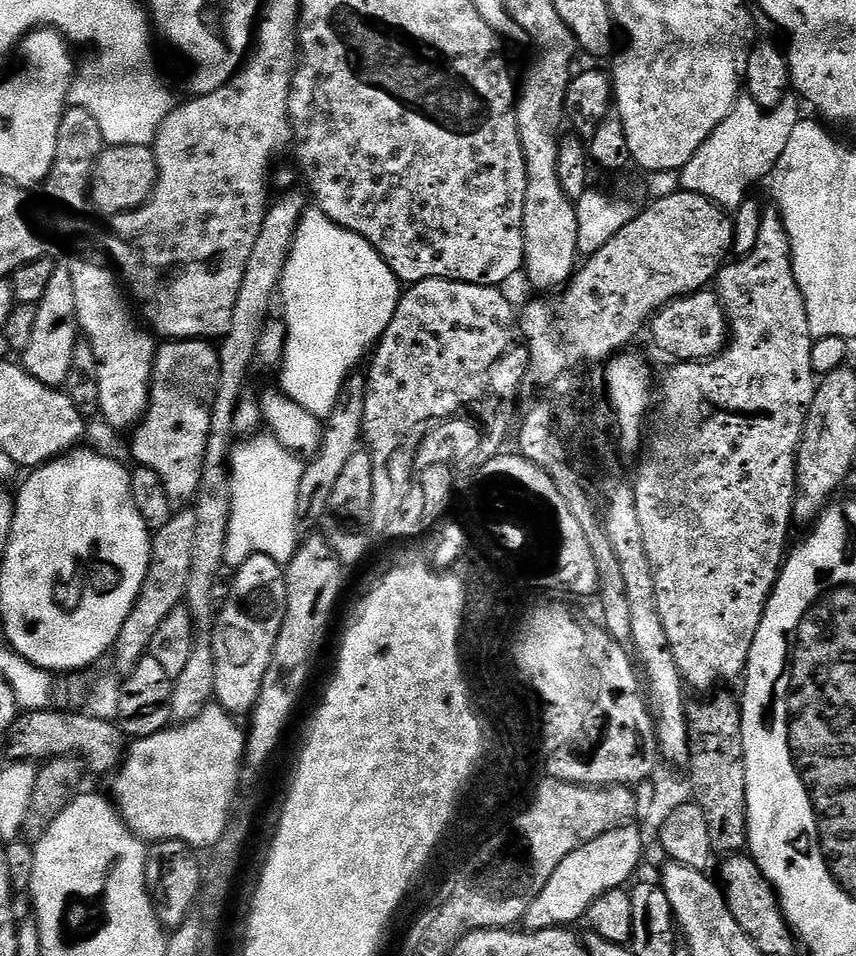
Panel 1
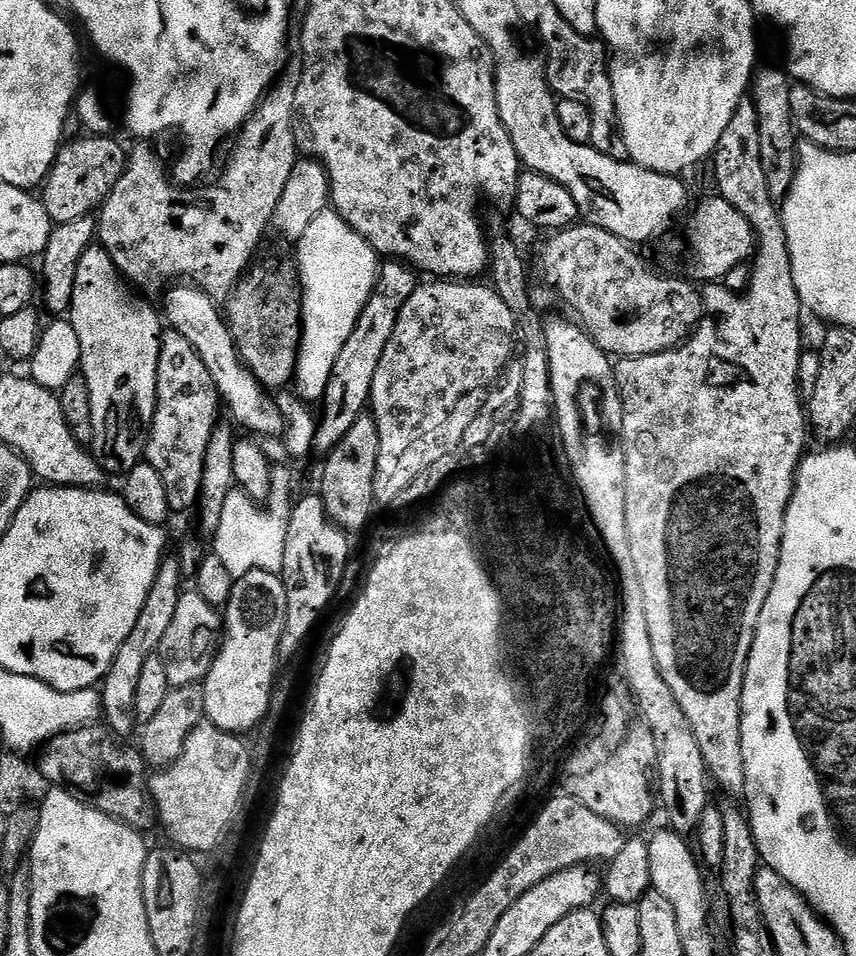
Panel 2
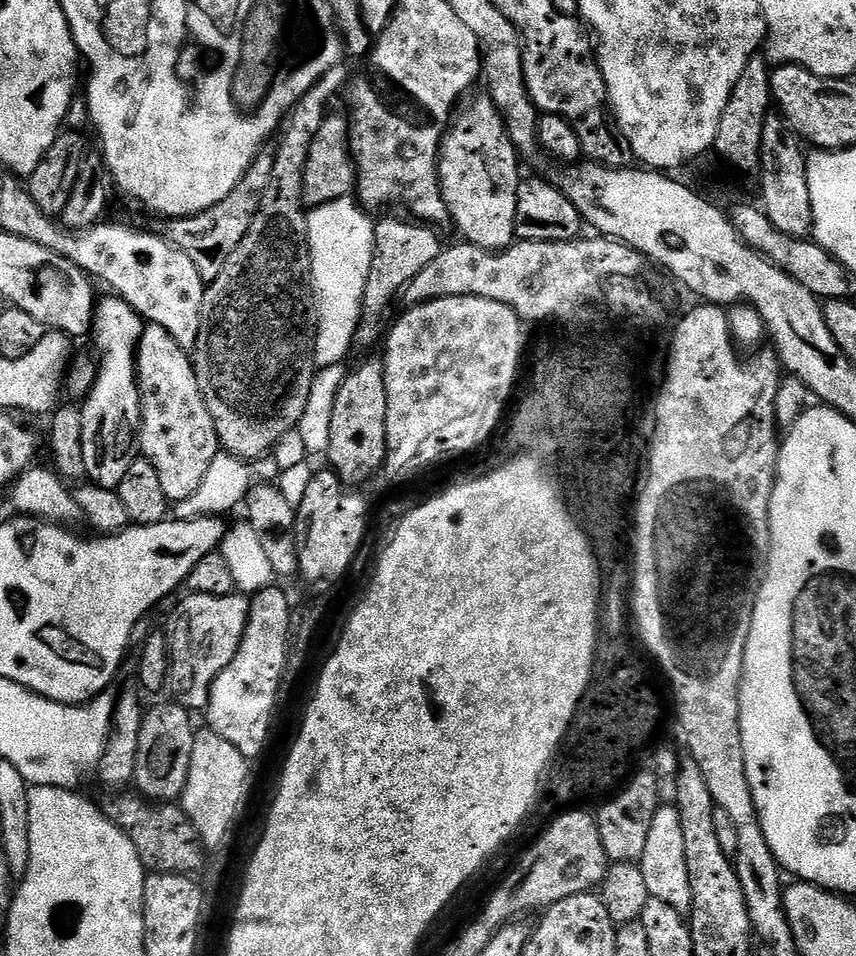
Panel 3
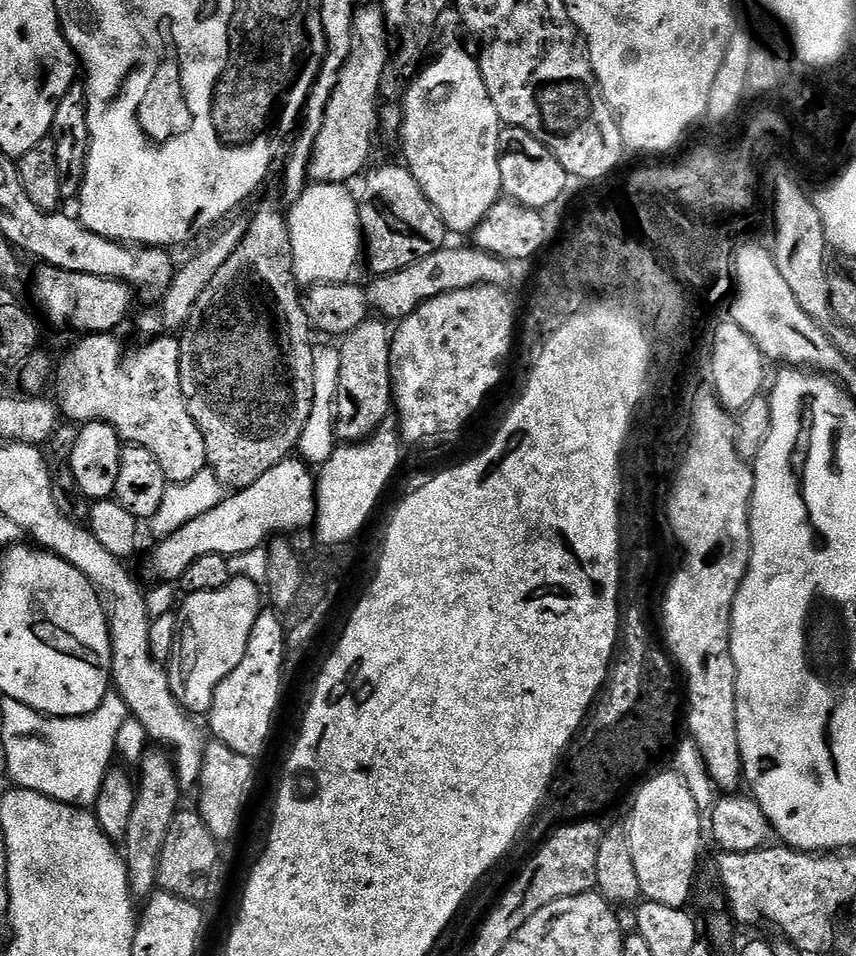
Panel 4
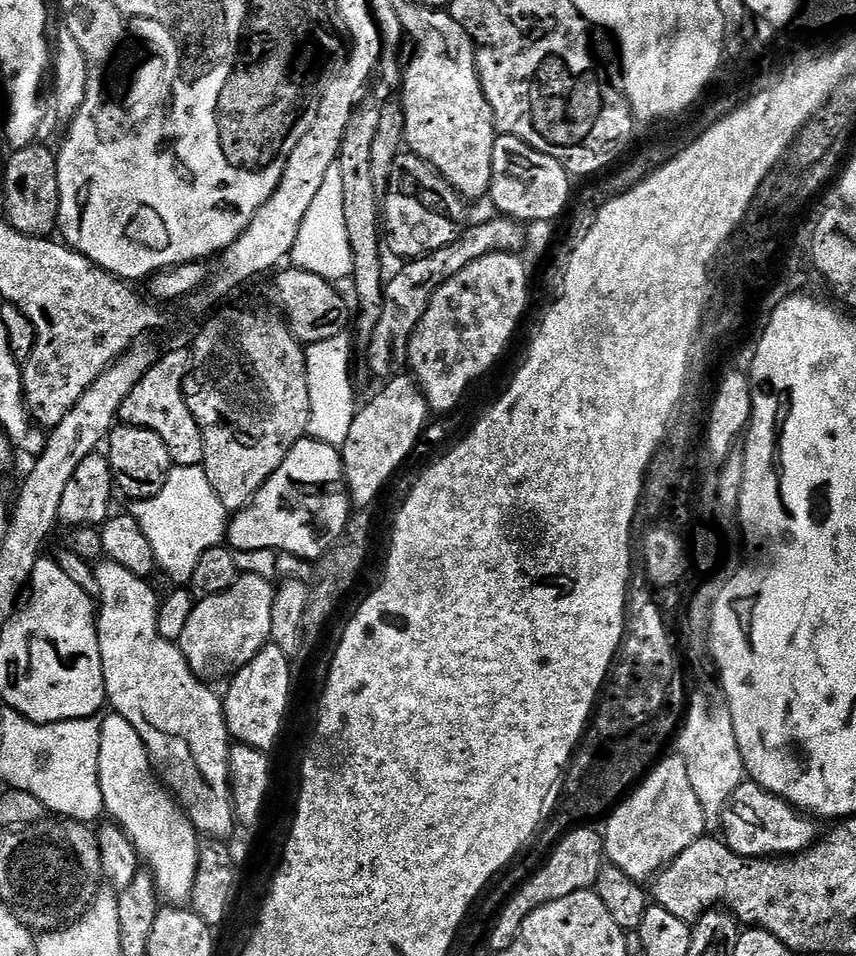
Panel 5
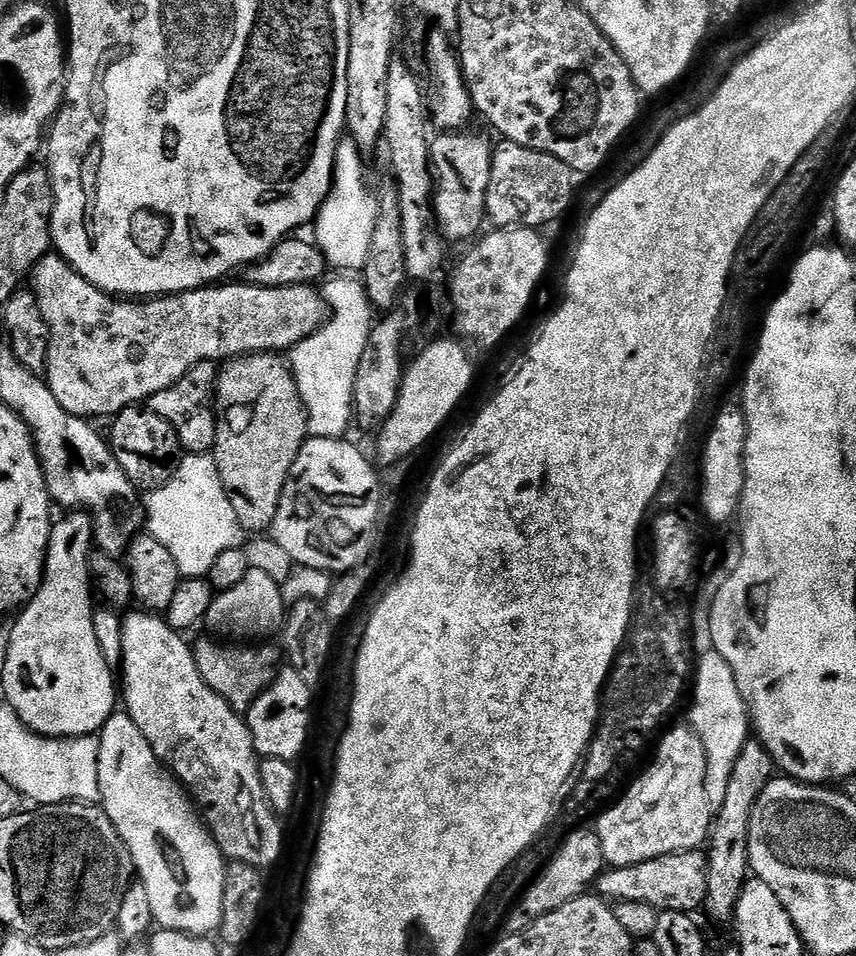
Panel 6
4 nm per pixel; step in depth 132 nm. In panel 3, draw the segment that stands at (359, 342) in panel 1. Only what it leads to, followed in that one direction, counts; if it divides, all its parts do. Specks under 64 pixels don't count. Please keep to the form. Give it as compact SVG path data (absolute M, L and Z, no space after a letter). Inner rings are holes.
M343 196L329 204L321 204L313 207L306 216L306 268L310 273L310 292L316 295L316 304L314 300L314 363L317 369L329 368L335 364L344 364L346 358L344 355L348 351L353 351L353 339L355 330L359 326L361 312L363 310L363 291L366 290L367 278L370 275L371 258L373 252L373 233L374 226L372 222L368 222L369 217L360 207L359 203L352 196Z

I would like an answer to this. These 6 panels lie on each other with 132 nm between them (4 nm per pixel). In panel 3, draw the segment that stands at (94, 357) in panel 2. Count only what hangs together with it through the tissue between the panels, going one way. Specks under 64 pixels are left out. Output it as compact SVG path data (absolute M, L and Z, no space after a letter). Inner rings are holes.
M104 297L97 303L90 332L100 354L95 380L91 381L83 401L78 429L85 477L100 488L115 490L130 470L134 445L140 430L140 386L136 379L136 354L146 327L143 317L125 300Z

